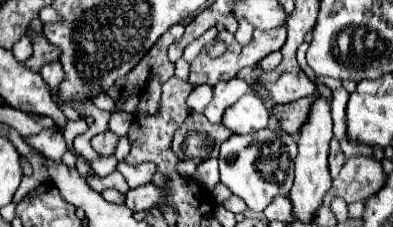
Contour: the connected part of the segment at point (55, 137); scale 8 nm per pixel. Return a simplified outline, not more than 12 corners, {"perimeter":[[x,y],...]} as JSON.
{"perimeter":[[61,129],[25,139],[47,159],[61,163],[67,143]]}

